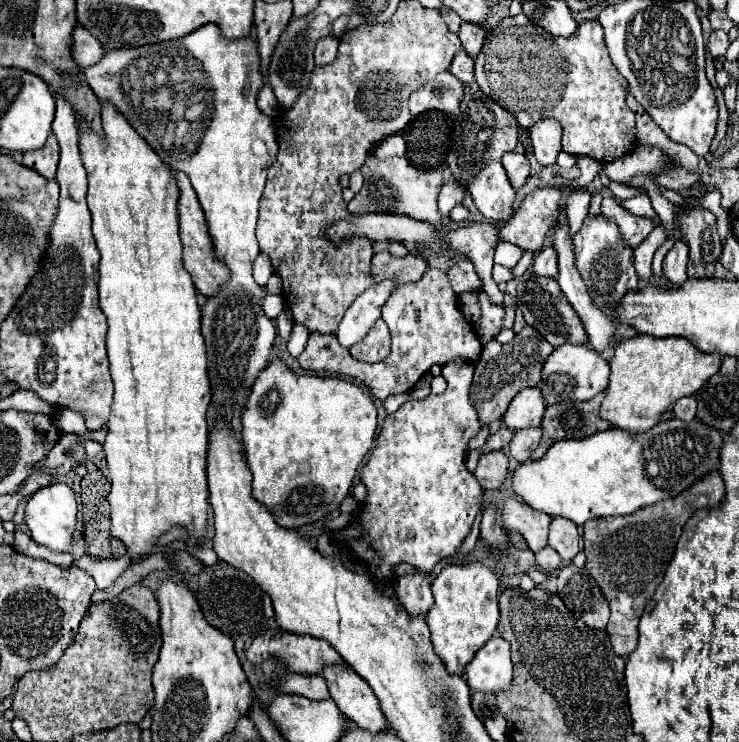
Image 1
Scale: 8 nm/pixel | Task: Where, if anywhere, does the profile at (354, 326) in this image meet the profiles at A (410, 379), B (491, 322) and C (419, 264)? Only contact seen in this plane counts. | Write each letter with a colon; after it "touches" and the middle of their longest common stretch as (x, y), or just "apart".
A: touches (385, 302)
B: apart
C: touches (388, 280)

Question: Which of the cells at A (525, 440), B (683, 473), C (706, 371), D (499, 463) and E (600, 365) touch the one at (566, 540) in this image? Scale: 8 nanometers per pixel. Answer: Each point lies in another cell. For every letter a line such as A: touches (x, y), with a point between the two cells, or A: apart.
A: apart
B: touches (567, 519)
C: apart
D: apart
E: apart

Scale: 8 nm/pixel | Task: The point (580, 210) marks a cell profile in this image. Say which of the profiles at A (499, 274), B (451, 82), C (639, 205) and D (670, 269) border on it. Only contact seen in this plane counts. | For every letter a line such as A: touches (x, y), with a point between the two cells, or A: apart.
A: apart
B: apart
C: apart
D: apart

